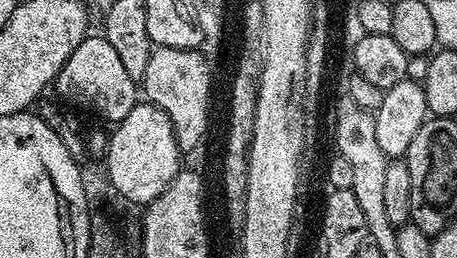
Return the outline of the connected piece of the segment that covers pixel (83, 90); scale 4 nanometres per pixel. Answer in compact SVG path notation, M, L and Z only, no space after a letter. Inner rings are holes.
M101 34L83 38L56 76L53 88L63 99L91 108L113 124L122 121L139 100L137 82L129 77L117 50Z

